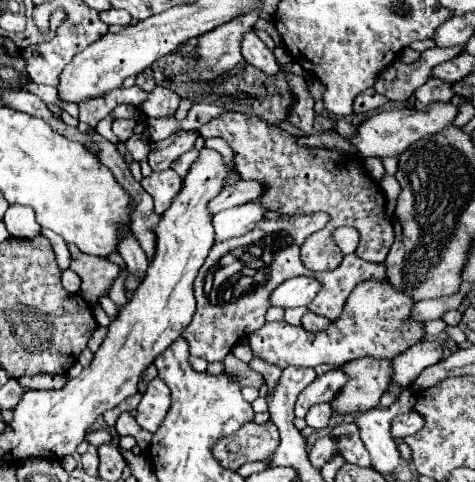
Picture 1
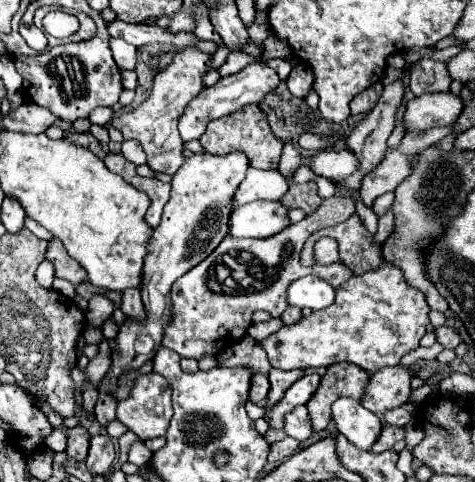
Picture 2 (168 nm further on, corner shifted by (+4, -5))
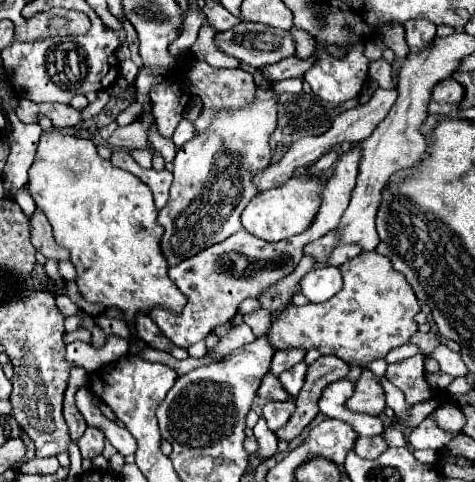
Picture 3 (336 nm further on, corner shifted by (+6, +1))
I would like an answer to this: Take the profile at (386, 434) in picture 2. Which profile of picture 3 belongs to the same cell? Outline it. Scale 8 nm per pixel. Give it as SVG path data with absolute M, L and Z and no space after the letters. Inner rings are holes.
M382 434L380 436L370 436L370 438L358 438L356 444L354 444L356 454L360 458L370 458L370 460L378 458L386 448L388 446L386 446L386 440L384 440Z

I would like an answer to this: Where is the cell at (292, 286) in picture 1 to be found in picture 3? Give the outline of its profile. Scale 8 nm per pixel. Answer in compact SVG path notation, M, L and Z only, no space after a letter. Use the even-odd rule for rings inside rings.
M328 266L328 268L318 268L318 270L310 270L302 280L302 294L318 304L318 302L326 302L330 300L340 288L342 288L342 276L340 270L336 266Z

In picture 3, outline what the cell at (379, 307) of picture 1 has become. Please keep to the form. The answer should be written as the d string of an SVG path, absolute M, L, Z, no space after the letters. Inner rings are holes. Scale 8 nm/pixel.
M376 250L362 252L342 264L340 272L344 286L334 298L322 304L290 304L282 310L282 318L276 318L268 330L274 350L286 350L286 346L316 348L320 354L334 354L348 364L364 368L378 358L386 358L390 350L406 344L418 332L414 316L420 312L420 302L412 286L392 268L388 258Z

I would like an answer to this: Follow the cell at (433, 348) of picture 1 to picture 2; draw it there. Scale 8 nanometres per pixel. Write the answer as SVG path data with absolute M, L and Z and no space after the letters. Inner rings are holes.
M392 366L374 372L362 396L362 406L374 414L398 408L410 398L410 376L408 368Z

